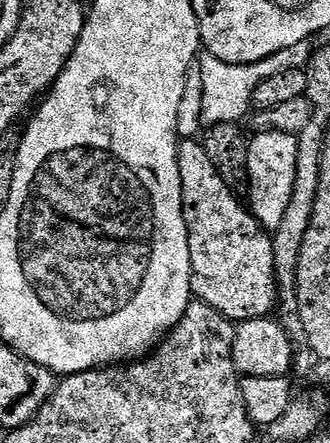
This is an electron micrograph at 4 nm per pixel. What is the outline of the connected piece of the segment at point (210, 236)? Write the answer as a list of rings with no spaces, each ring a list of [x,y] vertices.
[[[185,139],[178,146],[178,169],[182,177],[182,205],[186,217],[186,229],[190,241],[190,269],[192,270],[192,293],[199,302],[210,305],[233,323],[263,319],[271,316],[278,307],[276,274],[274,273],[274,245],[272,236],[252,216],[251,210],[242,202],[235,190],[214,169],[214,161],[206,157],[203,142]]]

